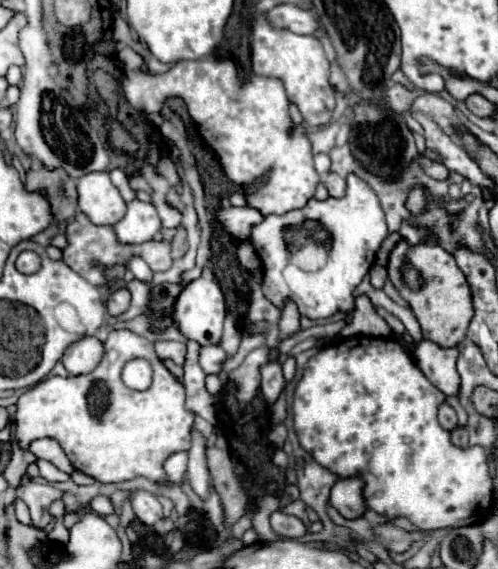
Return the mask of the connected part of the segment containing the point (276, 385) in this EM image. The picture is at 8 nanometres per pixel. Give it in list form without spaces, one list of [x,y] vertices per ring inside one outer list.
[[[268,362],[264,366],[260,366],[260,388],[262,388],[262,394],[266,398],[268,404],[272,404],[278,394],[282,392],[284,388],[284,378],[282,378],[282,366],[278,362]]]

